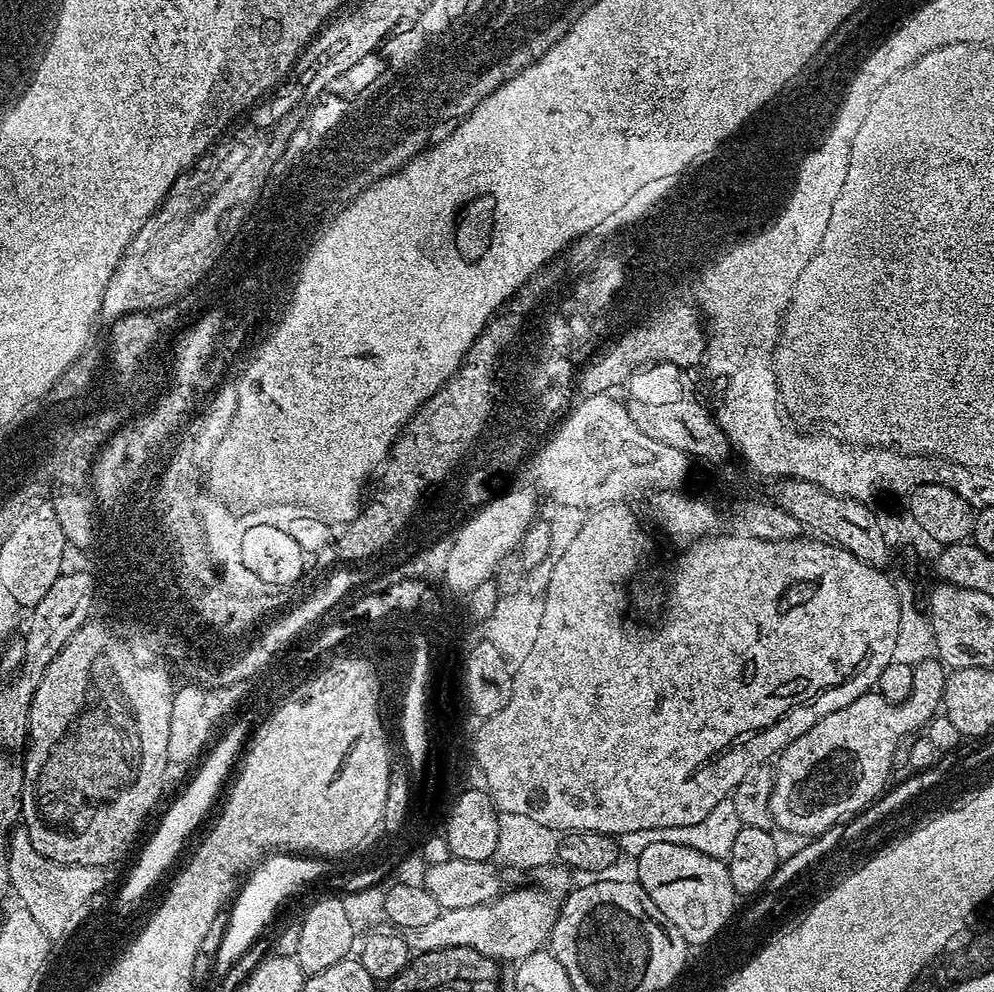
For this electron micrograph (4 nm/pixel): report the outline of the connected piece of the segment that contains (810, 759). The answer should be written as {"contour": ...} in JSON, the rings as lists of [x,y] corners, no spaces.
{"contour":[[[929,658],[915,665],[916,684],[912,688],[912,693],[900,703],[891,704],[879,691],[873,690],[854,698],[850,706],[842,706],[842,710],[826,714],[826,718],[814,722],[814,726],[810,726],[804,734],[794,738],[794,742],[790,742],[774,760],[774,788],[770,794],[773,825],[781,832],[815,838],[828,829],[837,827],[845,818],[863,812],[885,791],[889,783],[888,775],[892,776],[894,772],[892,755],[905,739],[904,735],[918,728],[923,729],[928,721],[937,715],[947,681],[944,665],[939,659]]]}

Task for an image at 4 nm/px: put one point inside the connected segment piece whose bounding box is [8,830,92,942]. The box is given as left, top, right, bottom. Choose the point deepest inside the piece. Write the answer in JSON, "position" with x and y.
{"position":[54,894]}

